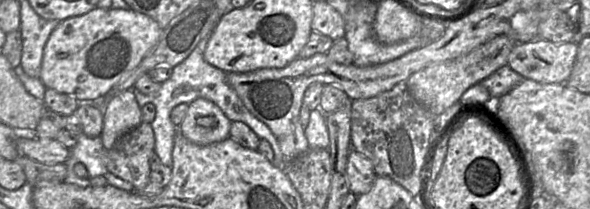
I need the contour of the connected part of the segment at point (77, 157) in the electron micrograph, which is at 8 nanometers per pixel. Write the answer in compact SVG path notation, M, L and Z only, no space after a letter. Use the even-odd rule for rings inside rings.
M83 133L79 134L77 144L70 149L69 157L64 163L67 168L64 182L80 187L88 187L91 185L91 179L97 176L104 176L108 185L128 192L135 191L133 184L108 171L105 164L105 153L106 149L103 146L101 136L91 138ZM77 163L86 166L88 171L86 178L81 178L74 173L74 166Z

